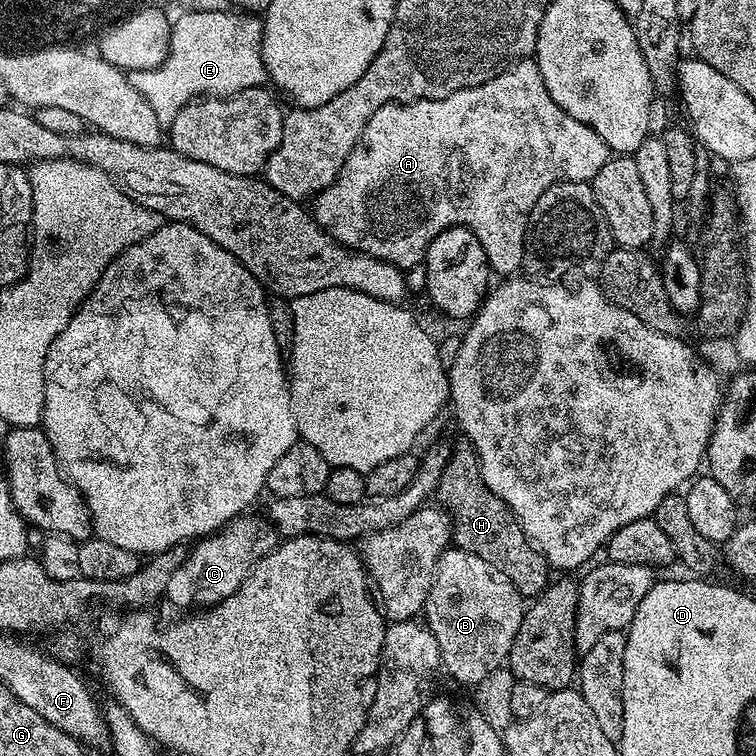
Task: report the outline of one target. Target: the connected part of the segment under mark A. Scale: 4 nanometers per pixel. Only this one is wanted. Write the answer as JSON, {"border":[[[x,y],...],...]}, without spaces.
{"border":[[[525,58],[508,65],[494,78],[473,88],[458,90],[441,100],[410,100],[384,104],[378,110],[374,110],[372,117],[364,123],[360,140],[341,166],[335,182],[316,193],[314,219],[338,243],[345,244],[354,252],[365,252],[367,256],[397,264],[401,270],[409,270],[408,268],[414,267],[415,264],[417,267],[428,253],[430,242],[434,242],[434,238],[438,238],[442,230],[469,228],[478,238],[478,242],[482,242],[482,250],[486,250],[489,269],[493,273],[501,272],[501,277],[508,278],[524,268],[524,243],[528,233],[528,219],[538,198],[542,198],[542,194],[546,194],[546,190],[550,190],[550,186],[554,186],[560,180],[592,181],[594,174],[598,174],[598,170],[606,166],[609,158],[610,150],[606,142],[602,142],[602,138],[598,138],[598,134],[594,134],[590,126],[578,122],[578,118],[570,118],[570,114],[566,114],[566,110],[562,110],[562,106],[558,106],[558,102],[550,98],[550,90],[546,90],[546,82],[542,82],[542,74],[538,70],[535,59]]]}

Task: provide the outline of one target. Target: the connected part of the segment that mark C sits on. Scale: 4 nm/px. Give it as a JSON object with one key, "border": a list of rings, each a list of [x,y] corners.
{"border":[[[241,514],[213,532],[211,536],[197,539],[191,545],[188,557],[182,562],[174,575],[170,577],[170,586],[166,586],[164,596],[176,608],[184,610],[203,610],[222,602],[238,590],[238,586],[250,574],[250,570],[266,554],[276,549],[278,532],[271,520],[263,515]]]}

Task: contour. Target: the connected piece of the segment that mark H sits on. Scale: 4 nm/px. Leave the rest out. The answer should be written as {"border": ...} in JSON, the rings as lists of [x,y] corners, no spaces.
{"border":[[[463,446],[451,453],[442,470],[441,480],[437,484],[435,499],[439,507],[447,512],[452,519],[452,539],[455,547],[466,550],[470,554],[478,554],[482,562],[490,562],[525,598],[535,598],[548,587],[550,583],[550,565],[536,545],[525,536],[522,526],[517,522],[516,515],[486,486],[480,473],[480,458],[471,447]]]}

